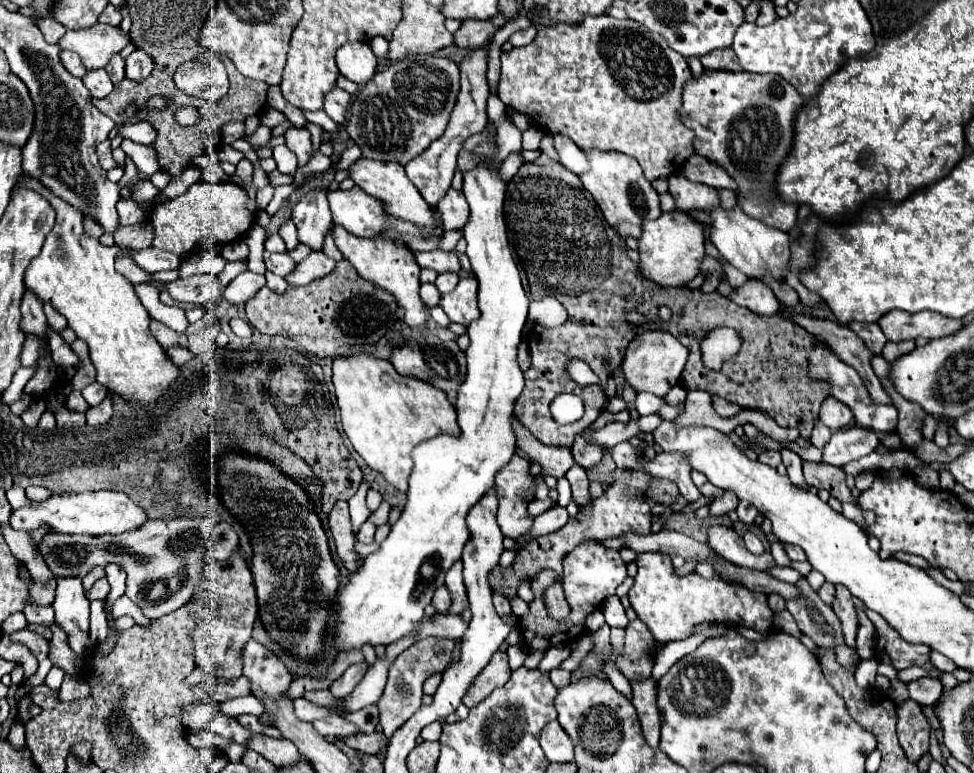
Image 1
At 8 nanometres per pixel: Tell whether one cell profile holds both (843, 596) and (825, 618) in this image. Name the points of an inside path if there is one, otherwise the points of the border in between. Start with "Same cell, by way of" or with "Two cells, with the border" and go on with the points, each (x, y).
Two cells, with the border (832, 606), (835, 615), (837, 615), (837, 617), (841, 620), (842, 630), (844, 633), (846, 644), (849, 647), (855, 647)

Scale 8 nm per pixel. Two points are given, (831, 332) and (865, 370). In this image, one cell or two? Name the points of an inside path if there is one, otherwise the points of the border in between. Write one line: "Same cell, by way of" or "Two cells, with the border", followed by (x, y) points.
Same cell, by way of (855, 362)

